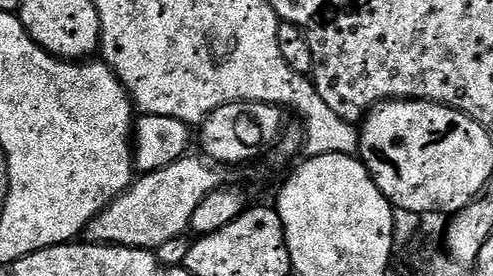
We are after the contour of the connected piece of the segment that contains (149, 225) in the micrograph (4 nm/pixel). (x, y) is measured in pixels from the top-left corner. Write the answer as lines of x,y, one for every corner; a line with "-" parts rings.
184,157
165,169
140,174
127,190
122,191
105,210
97,213
93,221
89,221
86,238
92,243
109,243
113,247
148,249
180,238
190,228
197,205
201,205
209,193
220,190
222,183
219,182
223,179
219,172
222,170
206,158
191,158

